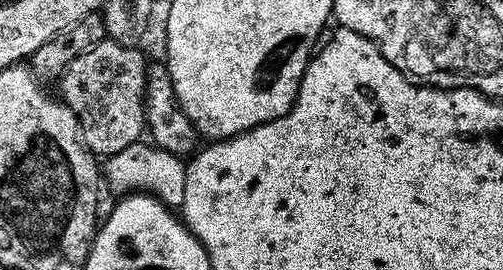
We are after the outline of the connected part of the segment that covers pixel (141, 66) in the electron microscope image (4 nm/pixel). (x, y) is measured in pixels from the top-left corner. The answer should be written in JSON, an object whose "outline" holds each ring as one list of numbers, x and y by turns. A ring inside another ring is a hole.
{"outline":[[110,37,94,44,66,68,58,80,58,97,74,112,80,125,84,145,97,156,122,152,130,144,141,141,145,133,144,89,150,62,136,46,123,46]]}

